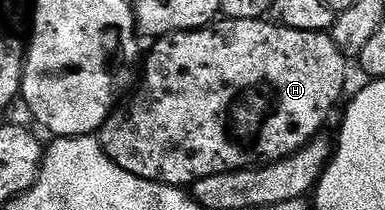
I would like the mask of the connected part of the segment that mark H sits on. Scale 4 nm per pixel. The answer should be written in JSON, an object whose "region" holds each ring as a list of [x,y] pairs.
{"region":[[[267,18],[216,19],[202,28],[190,28],[184,32],[166,32],[164,36],[154,37],[151,49],[146,49],[143,64],[143,81],[139,89],[131,96],[128,104],[120,103],[108,116],[97,135],[105,154],[121,166],[121,170],[129,170],[129,174],[137,174],[141,178],[156,180],[162,184],[190,186],[197,178],[205,178],[205,174],[221,174],[238,168],[258,166],[269,160],[279,160],[297,151],[307,140],[320,135],[323,123],[331,116],[339,95],[343,92],[343,83],[347,80],[348,57],[333,42],[326,31],[310,32],[309,30],[293,30],[284,24],[277,24]]]}

